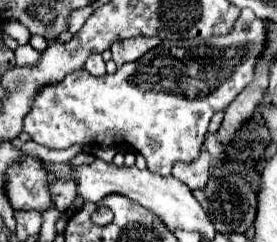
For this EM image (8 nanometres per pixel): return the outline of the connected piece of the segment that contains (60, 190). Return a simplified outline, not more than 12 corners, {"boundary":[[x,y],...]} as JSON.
{"boundary":[[49,183],[51,199],[61,213],[77,197],[73,183]]}

